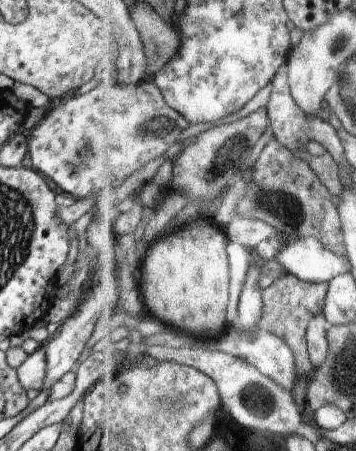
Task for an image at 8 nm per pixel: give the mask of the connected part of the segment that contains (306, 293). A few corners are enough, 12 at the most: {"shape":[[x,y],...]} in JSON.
{"shape":[[284,273],[265,290],[261,328],[315,372],[308,333],[325,314],[331,282]]}

